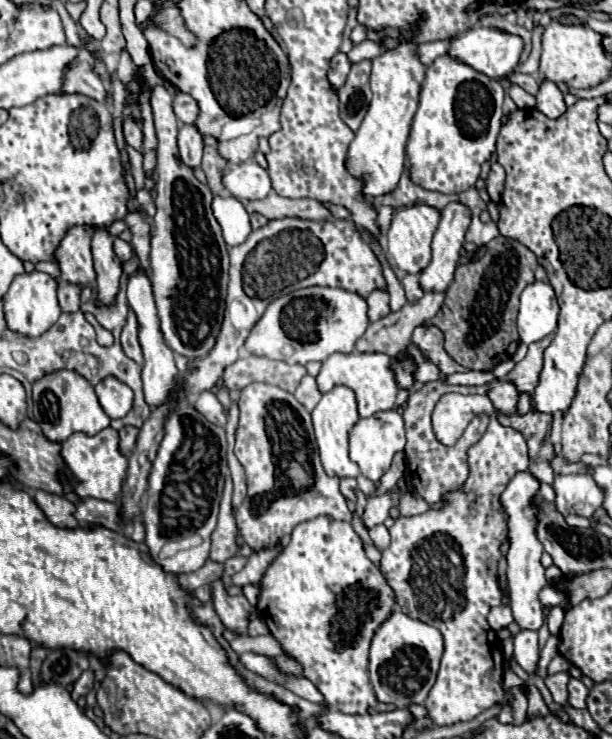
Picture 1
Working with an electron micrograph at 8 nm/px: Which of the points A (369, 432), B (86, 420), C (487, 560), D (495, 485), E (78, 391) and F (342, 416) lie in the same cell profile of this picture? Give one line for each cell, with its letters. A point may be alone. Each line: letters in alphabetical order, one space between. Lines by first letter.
A
B E
C D
F

